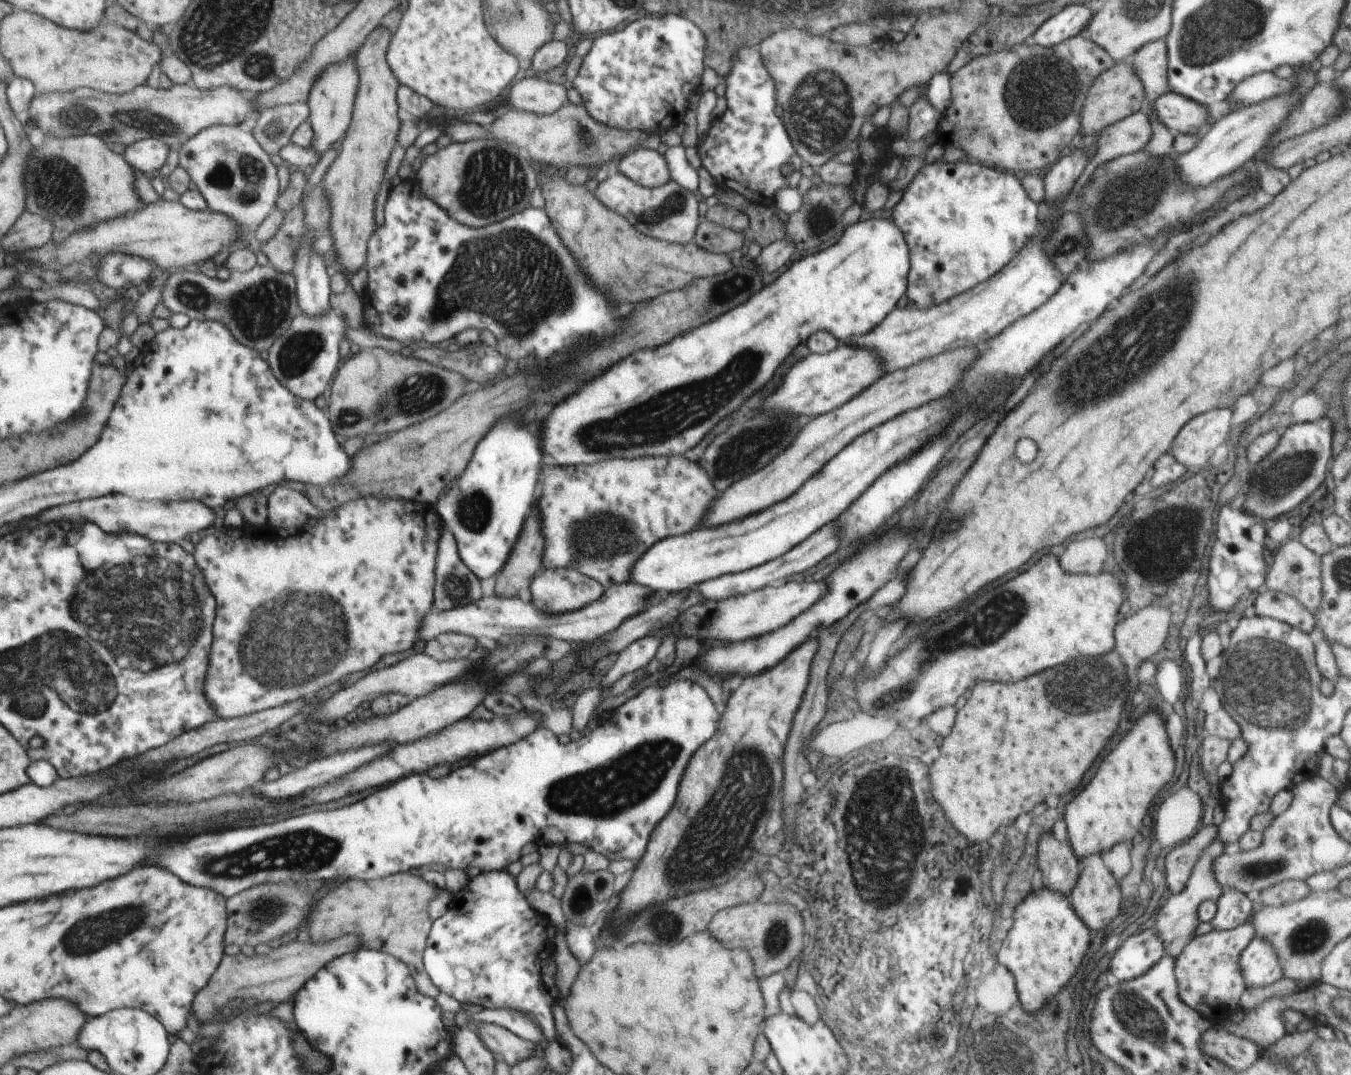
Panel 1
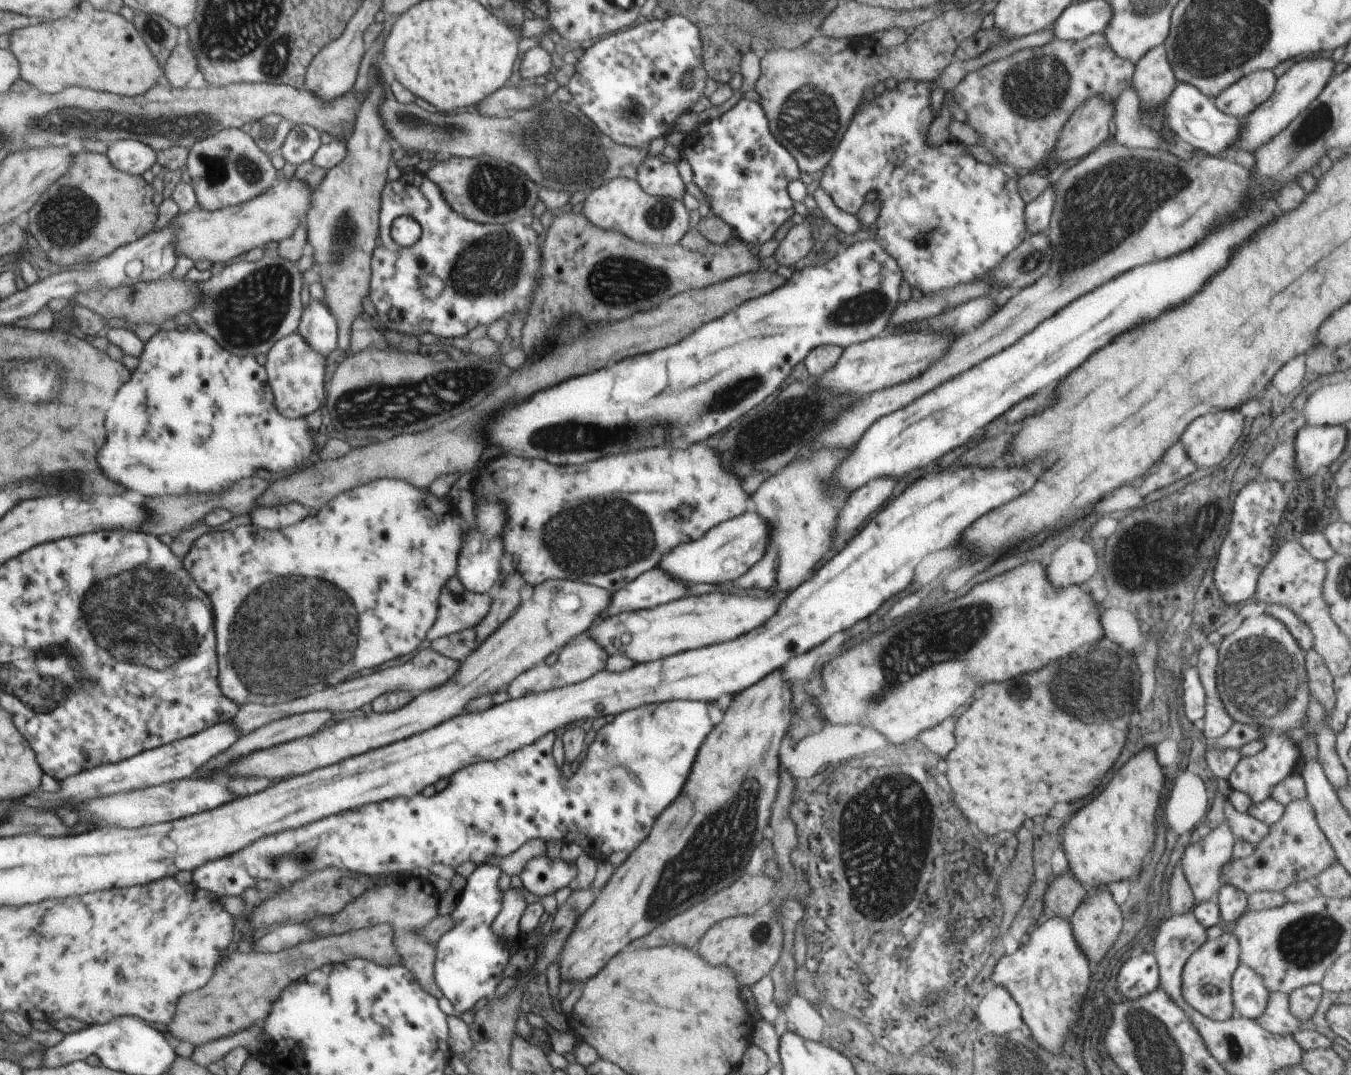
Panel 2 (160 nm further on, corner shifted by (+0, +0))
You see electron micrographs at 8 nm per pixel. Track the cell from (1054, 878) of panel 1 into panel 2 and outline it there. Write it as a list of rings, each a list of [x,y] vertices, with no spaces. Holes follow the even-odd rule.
[[[1070,872],[1051,880],[1043,902],[1050,915],[1069,920],[1086,897],[1086,890]]]

